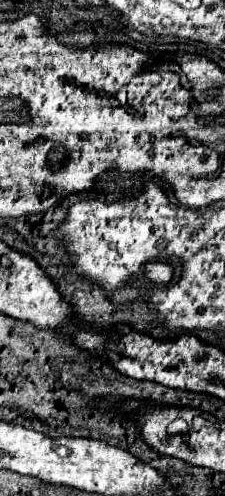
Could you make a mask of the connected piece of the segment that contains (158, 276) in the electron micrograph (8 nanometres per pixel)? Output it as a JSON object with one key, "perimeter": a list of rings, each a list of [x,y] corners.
{"perimeter":[[[151,261],[145,267],[145,277],[155,283],[167,283],[171,279],[171,273],[173,273],[173,269],[163,261]]]}

